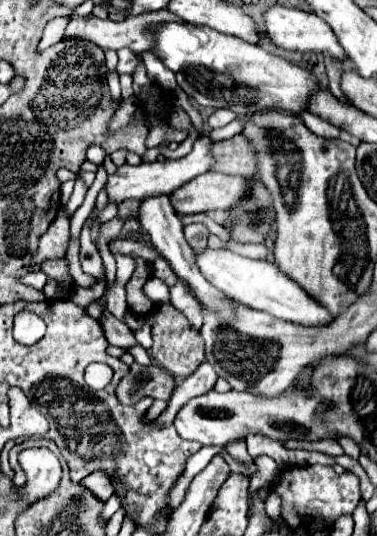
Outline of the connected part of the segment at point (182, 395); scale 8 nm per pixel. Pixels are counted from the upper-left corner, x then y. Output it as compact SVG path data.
M204 362L194 374L190 374L186 380L182 380L182 382L176 386L176 392L172 394L168 408L164 410L164 414L160 414L160 416L156 418L156 424L158 424L158 426L170 426L172 420L174 420L174 416L176 416L176 412L180 410L180 406L182 406L184 402L188 402L190 398L200 396L200 394L212 390L214 384L216 384L216 380L218 380L218 376L216 376L216 372L214 372L214 368L212 368L208 362Z

